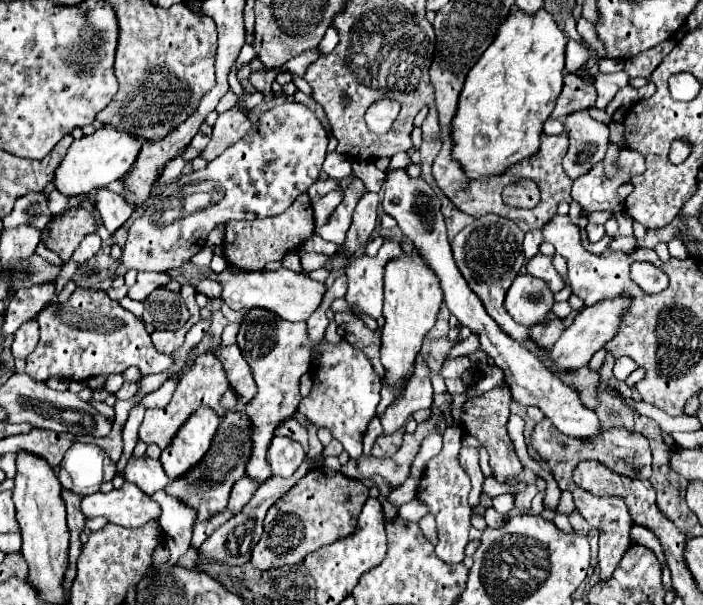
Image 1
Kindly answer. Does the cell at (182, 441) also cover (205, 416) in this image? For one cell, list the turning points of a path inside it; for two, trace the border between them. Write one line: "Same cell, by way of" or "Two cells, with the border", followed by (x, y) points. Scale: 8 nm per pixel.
Same cell, by way of (180, 444), (190, 448)

